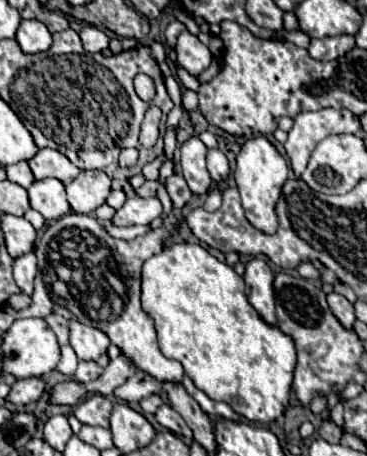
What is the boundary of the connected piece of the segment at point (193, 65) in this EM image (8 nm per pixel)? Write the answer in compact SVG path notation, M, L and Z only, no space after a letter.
M187 28L179 34L175 50L177 50L177 62L193 76L199 76L211 62L209 48L201 44L199 38L191 34Z

